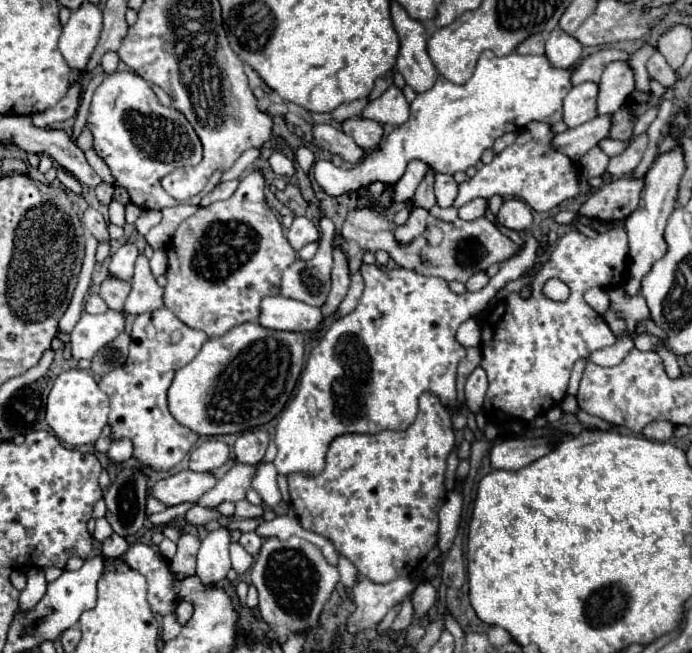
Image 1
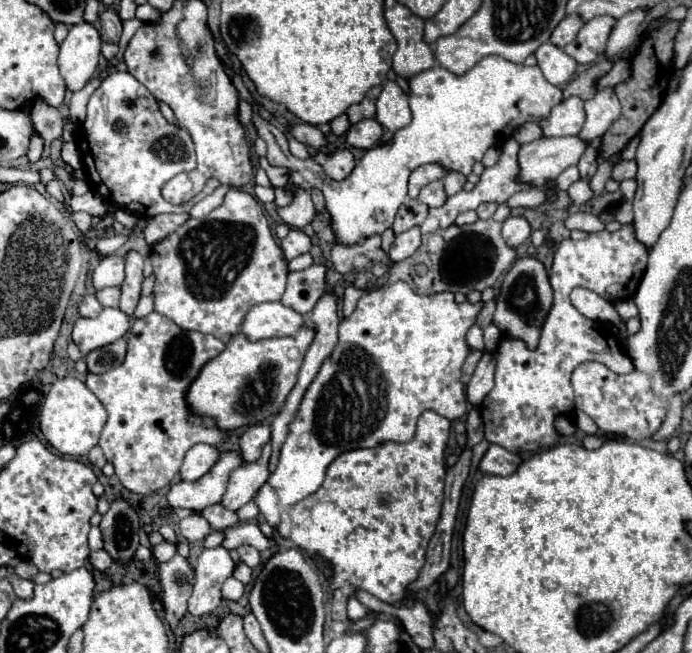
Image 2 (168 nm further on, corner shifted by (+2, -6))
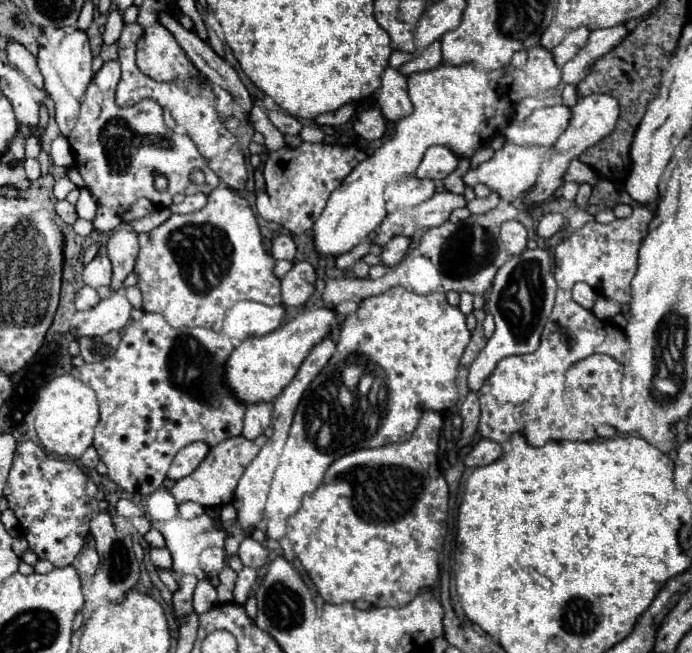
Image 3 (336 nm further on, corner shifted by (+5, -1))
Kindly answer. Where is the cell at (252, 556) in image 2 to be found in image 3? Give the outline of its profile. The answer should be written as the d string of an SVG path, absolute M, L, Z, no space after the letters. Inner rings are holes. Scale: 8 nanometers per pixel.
M246 537L246 539L240 543L238 557L242 559L242 563L244 563L246 567L260 569L260 567L268 561L268 551L264 549L264 545L260 545L258 541L254 541L252 537Z

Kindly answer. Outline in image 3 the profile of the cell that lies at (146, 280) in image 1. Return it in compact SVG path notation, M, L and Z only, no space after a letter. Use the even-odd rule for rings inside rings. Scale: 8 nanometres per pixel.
M114 231L106 243L108 257L112 261L112 289L124 289L124 279L134 271L138 257L138 237L132 231Z

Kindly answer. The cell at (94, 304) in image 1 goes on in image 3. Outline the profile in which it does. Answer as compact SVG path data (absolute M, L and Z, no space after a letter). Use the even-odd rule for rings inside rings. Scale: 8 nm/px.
M84 285L84 287L76 293L76 309L78 309L78 311L92 309L98 301L100 301L100 297L98 297L96 289L92 289L92 287L88 287L88 285Z

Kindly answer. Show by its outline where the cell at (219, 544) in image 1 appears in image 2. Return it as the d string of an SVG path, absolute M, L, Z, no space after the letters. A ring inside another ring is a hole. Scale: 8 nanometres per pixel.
M223 546L203 550L195 564L195 586L189 598L189 614L203 616L221 604L221 586L233 574L235 564Z

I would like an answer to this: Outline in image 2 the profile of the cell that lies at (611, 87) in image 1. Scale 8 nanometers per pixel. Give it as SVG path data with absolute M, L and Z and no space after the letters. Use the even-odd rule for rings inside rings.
M611 88L599 90L593 98L585 100L585 112L587 120L579 132L579 138L583 142L591 142L595 138L601 138L609 126L619 118L621 114L621 104L615 98L615 92Z

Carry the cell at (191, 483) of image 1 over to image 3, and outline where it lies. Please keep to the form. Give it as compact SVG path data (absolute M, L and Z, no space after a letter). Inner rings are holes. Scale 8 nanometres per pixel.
M232 437L232 439L226 439L226 441L218 443L216 447L210 449L208 457L198 465L198 469L192 475L182 477L182 479L178 479L174 483L170 493L174 495L174 499L178 503L194 501L194 503L198 503L202 507L218 507L218 505L230 503L232 493L234 493L244 469L258 455L258 451L262 449L264 443L266 443L266 437L258 437L254 441L248 441L244 437Z

